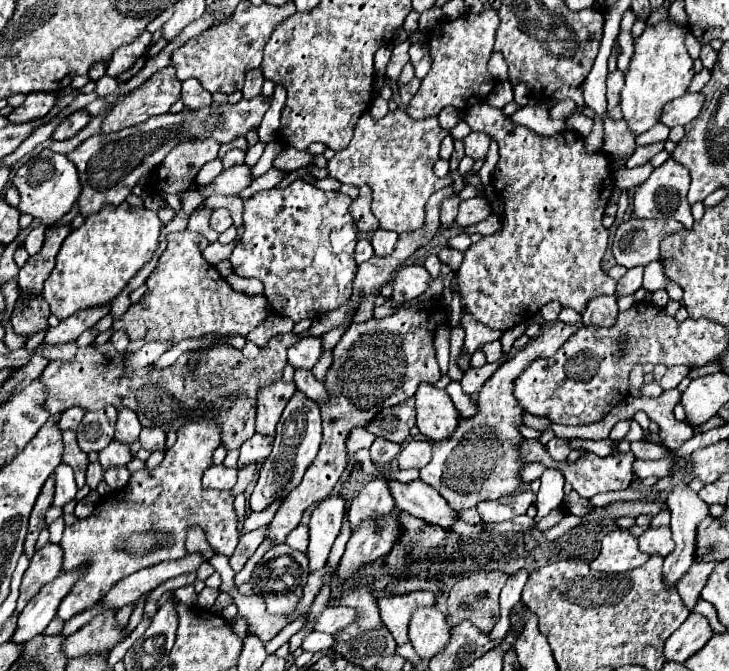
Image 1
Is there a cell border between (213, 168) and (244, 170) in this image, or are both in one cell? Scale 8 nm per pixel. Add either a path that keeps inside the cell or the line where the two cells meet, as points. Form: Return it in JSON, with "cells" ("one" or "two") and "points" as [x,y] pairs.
{"cells":"two","points":[[195,184],[199,184],[202,186],[209,185],[209,183],[212,183],[221,174],[221,171],[223,171],[224,168]]}

